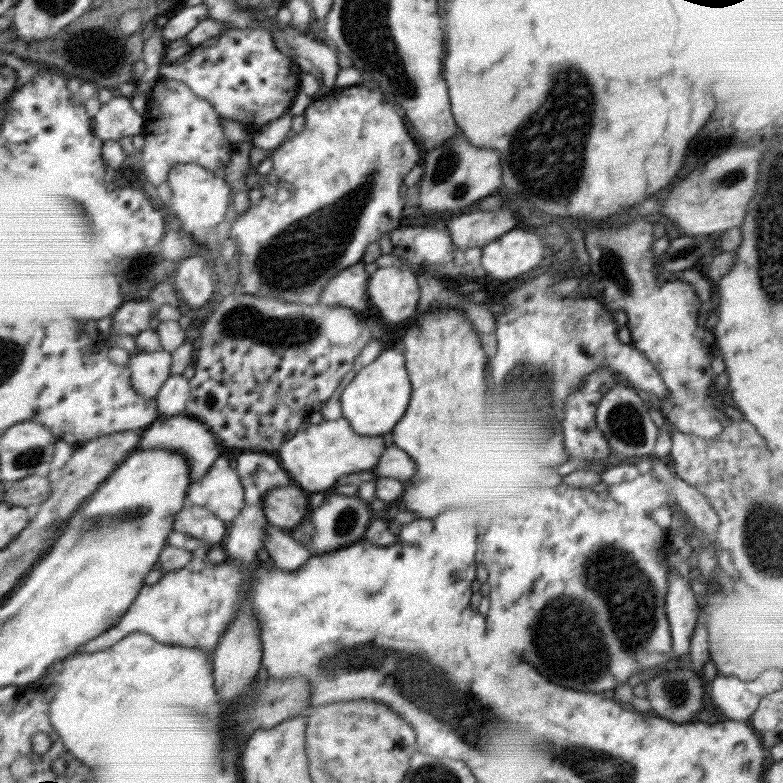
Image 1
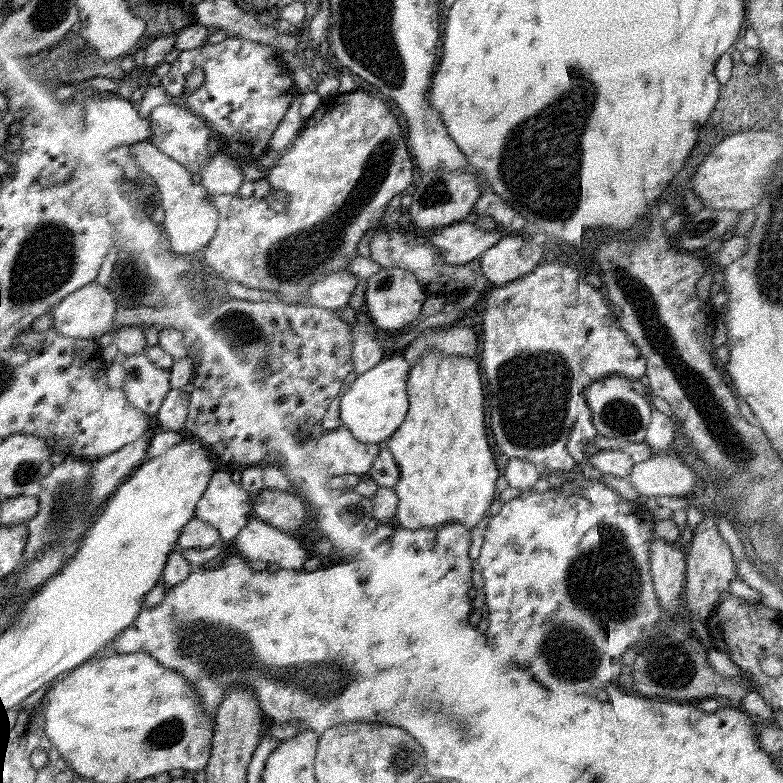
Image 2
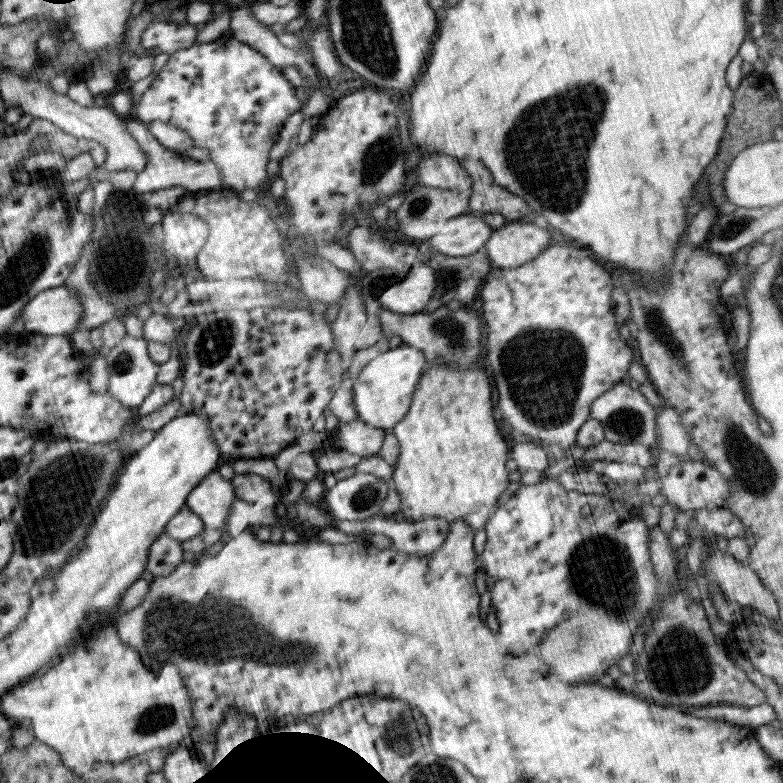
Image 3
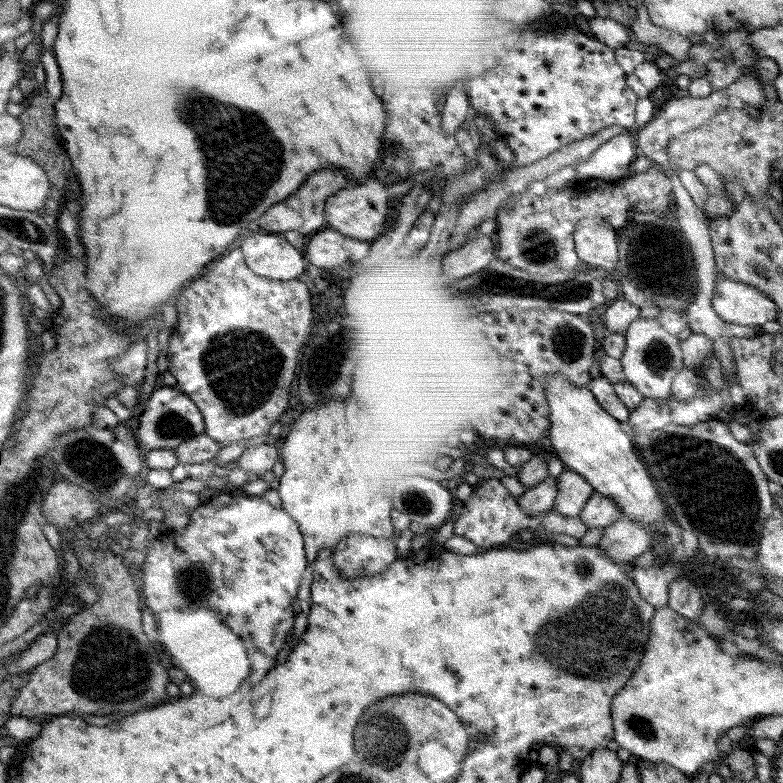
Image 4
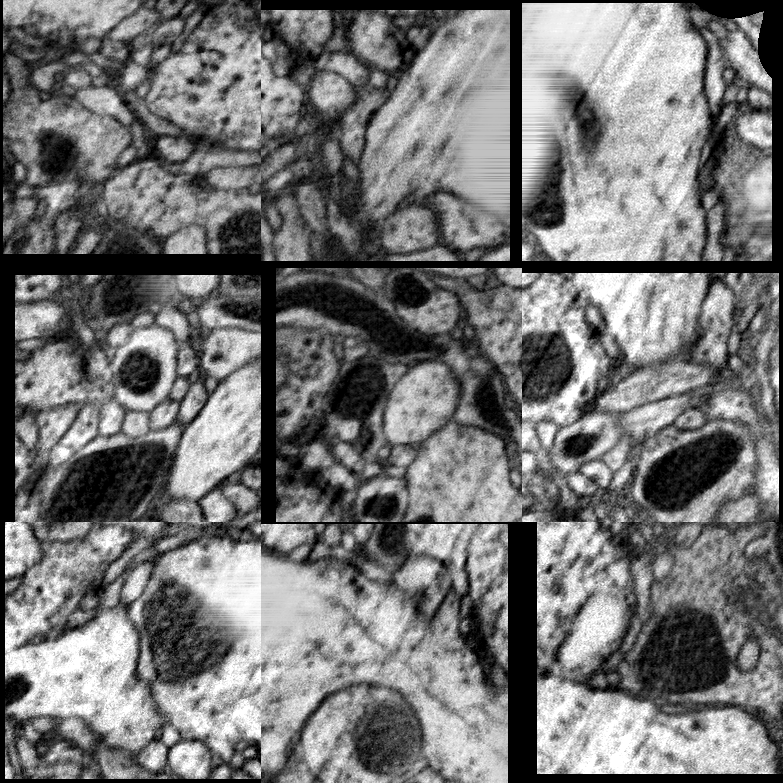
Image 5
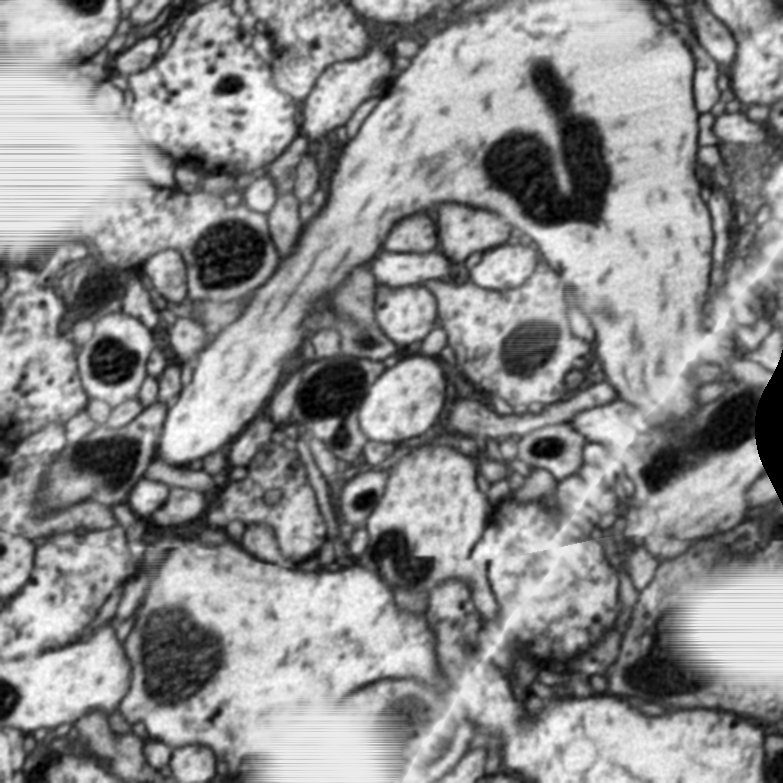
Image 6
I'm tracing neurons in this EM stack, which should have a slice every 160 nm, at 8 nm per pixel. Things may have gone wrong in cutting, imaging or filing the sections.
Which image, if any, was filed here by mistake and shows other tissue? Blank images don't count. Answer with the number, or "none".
none

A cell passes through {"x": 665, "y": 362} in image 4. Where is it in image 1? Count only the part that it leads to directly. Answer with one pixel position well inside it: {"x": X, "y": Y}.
{"x": 150, "y": 370}

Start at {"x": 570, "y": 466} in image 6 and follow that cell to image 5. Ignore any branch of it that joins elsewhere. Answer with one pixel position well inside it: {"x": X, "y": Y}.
{"x": 596, "y": 433}

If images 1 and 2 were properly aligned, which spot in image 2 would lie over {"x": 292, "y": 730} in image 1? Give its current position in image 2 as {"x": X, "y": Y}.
{"x": 297, "y": 745}

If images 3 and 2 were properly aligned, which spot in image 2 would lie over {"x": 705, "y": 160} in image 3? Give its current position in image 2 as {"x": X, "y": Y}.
{"x": 695, "y": 153}

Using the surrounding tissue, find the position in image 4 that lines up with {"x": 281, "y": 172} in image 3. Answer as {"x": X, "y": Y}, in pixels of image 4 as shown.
{"x": 496, "y": 164}

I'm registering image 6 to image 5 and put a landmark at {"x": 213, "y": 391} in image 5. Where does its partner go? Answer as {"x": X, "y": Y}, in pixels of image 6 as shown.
{"x": 183, "y": 384}

